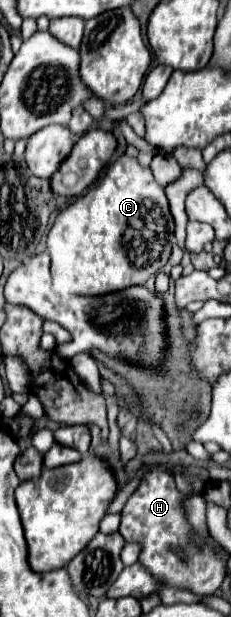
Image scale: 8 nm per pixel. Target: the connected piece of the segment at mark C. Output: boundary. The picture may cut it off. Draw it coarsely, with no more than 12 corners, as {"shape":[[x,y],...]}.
{"shape":[[119,156],[47,236],[55,292],[145,284],[175,240],[165,188]]}

